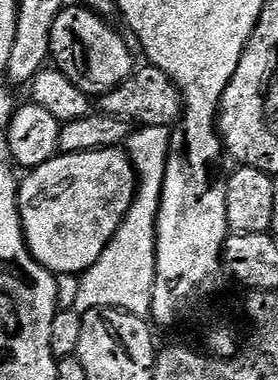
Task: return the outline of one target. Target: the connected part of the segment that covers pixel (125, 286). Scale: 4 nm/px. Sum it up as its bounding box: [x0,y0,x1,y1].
[72,126,171,319]

